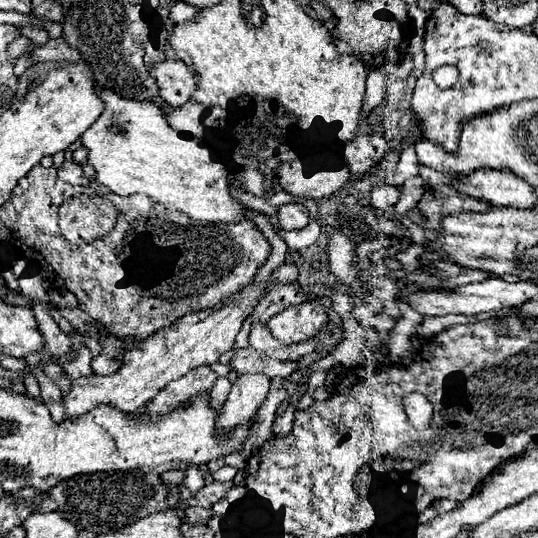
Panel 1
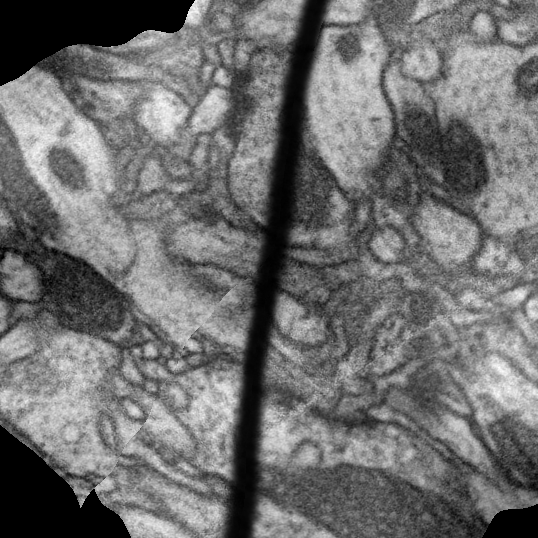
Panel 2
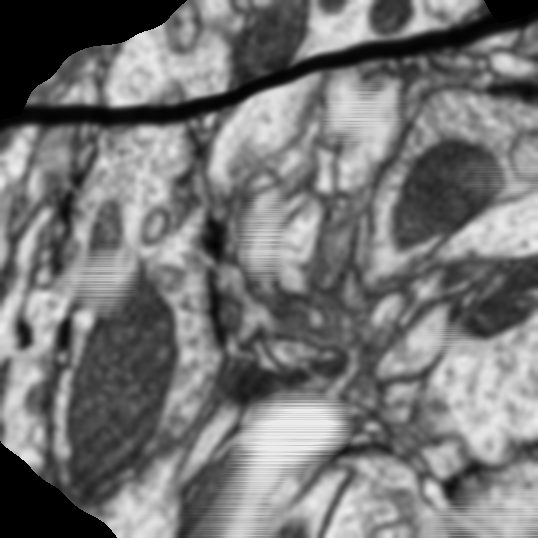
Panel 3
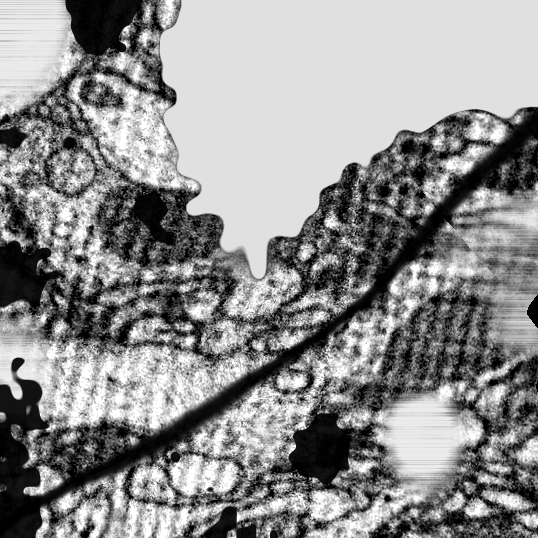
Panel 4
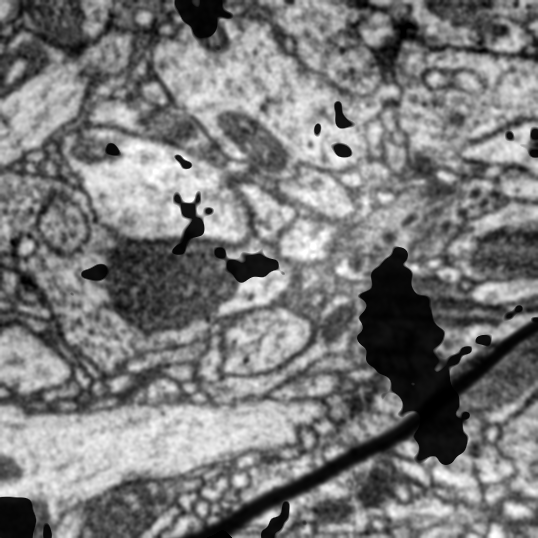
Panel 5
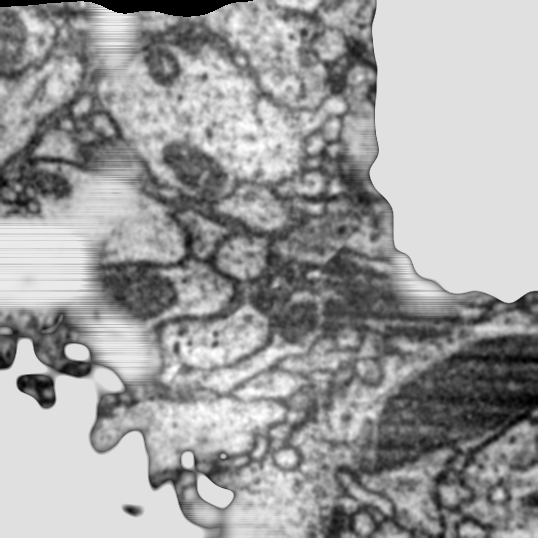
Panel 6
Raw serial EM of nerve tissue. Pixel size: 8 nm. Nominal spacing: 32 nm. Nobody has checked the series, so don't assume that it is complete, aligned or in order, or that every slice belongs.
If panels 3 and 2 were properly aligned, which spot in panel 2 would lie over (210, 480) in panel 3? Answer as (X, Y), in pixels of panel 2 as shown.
(515, 458)

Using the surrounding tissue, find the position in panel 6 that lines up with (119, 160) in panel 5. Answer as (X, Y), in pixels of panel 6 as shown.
(69, 191)

